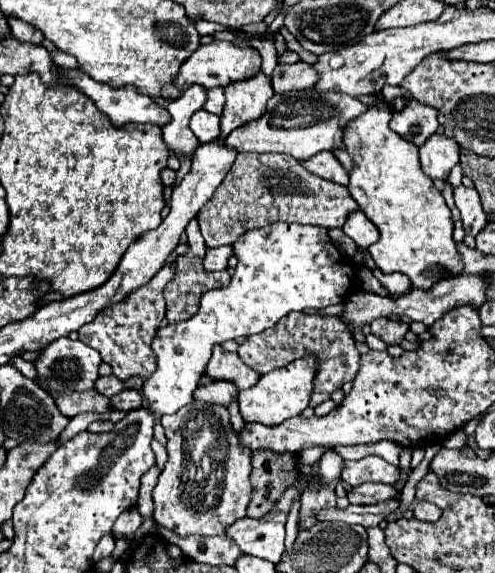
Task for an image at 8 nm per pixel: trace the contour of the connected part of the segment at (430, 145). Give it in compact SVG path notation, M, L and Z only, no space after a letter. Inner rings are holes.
M434 133L422 147L420 147L420 163L422 171L430 179L448 181L452 167L458 163L458 143L446 135Z

